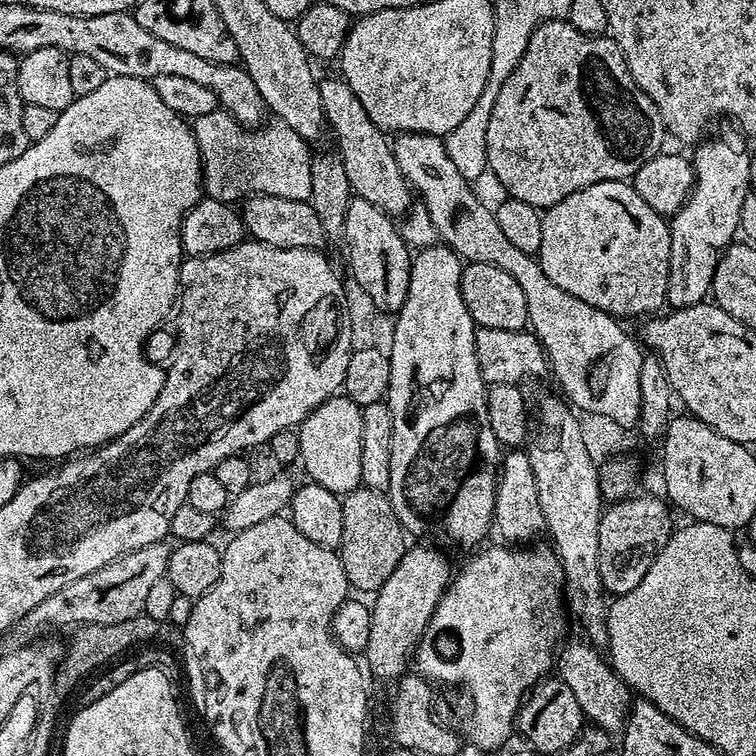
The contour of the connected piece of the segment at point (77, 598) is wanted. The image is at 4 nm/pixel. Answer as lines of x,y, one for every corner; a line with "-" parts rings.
161,542
142,546
140,550
134,550
125,556
119,556
114,562
102,566
102,570
94,570
94,574
86,574
86,578
78,578
78,582
70,582
70,586
62,586
58,594
50,594
46,602
38,602
30,614
26,614
20,619
19,624
14,629
14,635
17,636
19,643
31,643
35,636
40,636
43,632
48,632
51,628
64,628
67,624
71,626
86,625
92,623
116,623
124,622
126,619
133,619
135,616
143,613
146,604
146,594
149,593
150,586
166,576
168,570
169,545

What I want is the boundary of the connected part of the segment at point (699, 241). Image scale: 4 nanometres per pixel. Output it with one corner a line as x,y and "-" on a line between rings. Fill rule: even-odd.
733,130
722,133
717,140
708,139
701,139
695,145
696,153
691,153
696,183
686,203
670,220
667,307
672,310
703,304
709,299
720,254
737,239
741,231
744,203
753,187
750,182
750,162
754,156
753,153
744,152
745,137

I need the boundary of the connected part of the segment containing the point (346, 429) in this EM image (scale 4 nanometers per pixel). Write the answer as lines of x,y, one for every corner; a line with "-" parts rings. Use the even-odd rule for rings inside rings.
337,394
318,405
314,411
298,425
300,433
299,463
308,471
307,479
318,486
326,486
335,496
344,497
347,492
361,487
362,478
362,408
346,395

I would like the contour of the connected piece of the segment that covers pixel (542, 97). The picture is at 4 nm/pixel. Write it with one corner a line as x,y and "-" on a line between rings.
561,18
538,25
526,46
526,54
522,54
522,62
518,62
514,74
510,74
510,78
502,82
502,90
498,90
494,110
490,110
490,126
486,126
486,158
488,172
496,175
497,182
508,191
505,193
511,199
521,200
535,208
547,210
562,202
562,198
586,186
594,186
598,182
607,180
631,181
636,171
646,162
650,162
650,158
661,155
665,147
664,140
666,141
666,129
662,122
662,114
658,114
658,106
654,106
654,102
642,91
638,82
634,82
634,74
630,74
630,66
626,66
626,58
611,35
582,34
582,30
568,23
567,19

